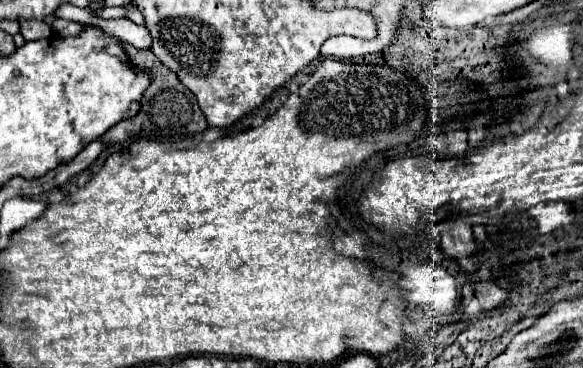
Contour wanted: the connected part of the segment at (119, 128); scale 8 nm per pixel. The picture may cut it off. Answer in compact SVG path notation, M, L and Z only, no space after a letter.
M126 44L124 52L128 54L128 60L132 66L142 68L142 70L150 70L152 82L140 100L140 112L134 118L122 120L116 126L112 126L100 138L102 144L118 144L118 142L126 142L128 138L166 140L166 138L178 138L184 134L198 134L206 128L206 118L198 106L196 96L178 80L178 76L172 70L168 70L164 64L160 64L158 58L150 50L138 50L130 44Z

